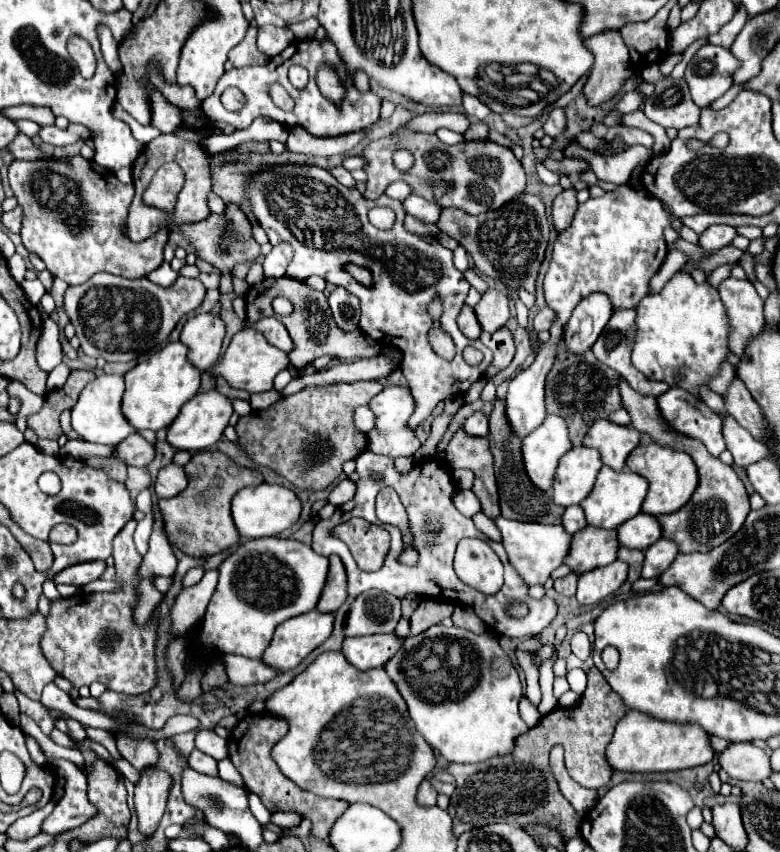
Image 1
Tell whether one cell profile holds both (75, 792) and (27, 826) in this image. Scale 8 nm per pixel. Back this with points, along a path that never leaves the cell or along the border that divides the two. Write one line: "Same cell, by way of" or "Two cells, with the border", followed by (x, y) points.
Two cells, with the border (41, 832), (43, 822), (46, 820), (46, 817), (48, 817), (48, 815), (52, 814), (52, 811), (56, 808), (57, 803)

